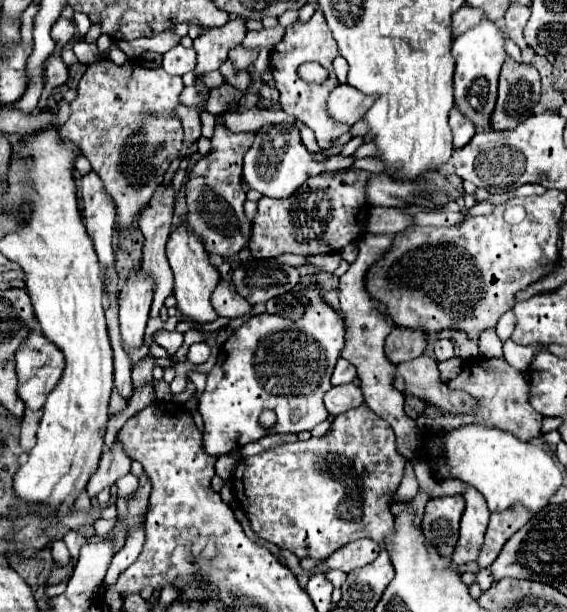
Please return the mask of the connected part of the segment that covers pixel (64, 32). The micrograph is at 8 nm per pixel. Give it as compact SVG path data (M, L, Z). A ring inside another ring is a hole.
M58 18L58 22L52 26L52 40L58 42L58 48L62 48L68 40L72 40L74 34L76 34L76 26L66 18Z

